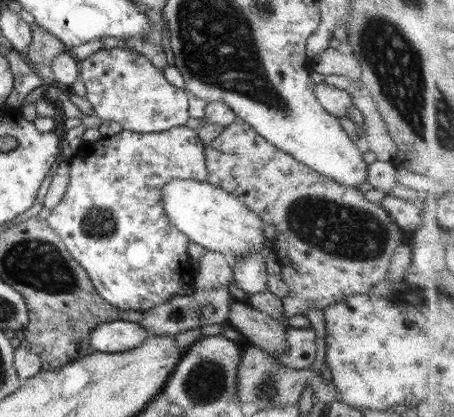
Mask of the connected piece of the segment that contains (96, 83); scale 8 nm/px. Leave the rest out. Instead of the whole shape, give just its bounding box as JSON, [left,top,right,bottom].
[79,47,190,133]

